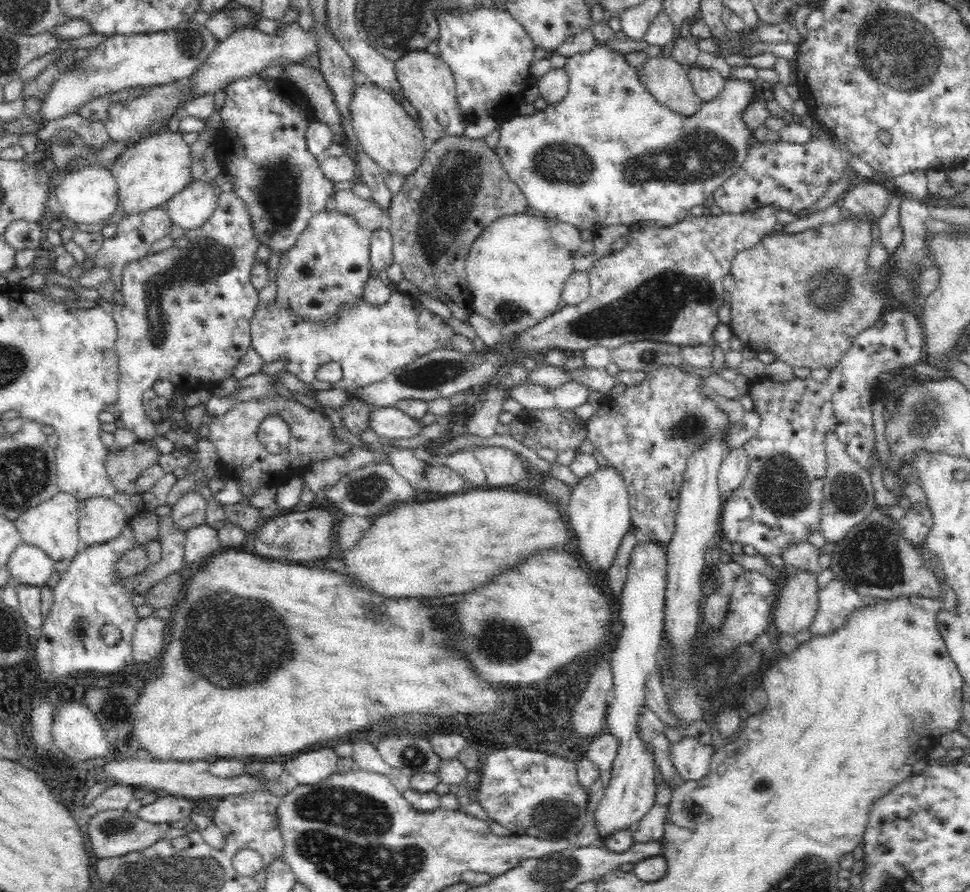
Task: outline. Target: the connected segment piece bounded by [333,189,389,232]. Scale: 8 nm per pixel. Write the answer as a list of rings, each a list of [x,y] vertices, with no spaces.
[[[351,189],[338,190],[333,207],[336,211],[352,216],[365,230],[377,232],[388,218],[388,212],[370,198],[361,198]]]

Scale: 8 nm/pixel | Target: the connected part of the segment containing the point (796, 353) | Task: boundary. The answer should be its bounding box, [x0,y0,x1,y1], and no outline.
[729,219,886,370]

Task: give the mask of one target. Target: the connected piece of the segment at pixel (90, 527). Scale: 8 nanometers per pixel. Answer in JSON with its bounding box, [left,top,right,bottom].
[79,497,126,546]

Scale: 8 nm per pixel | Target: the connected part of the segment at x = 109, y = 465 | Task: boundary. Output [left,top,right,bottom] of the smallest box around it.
[105,441,161,493]

